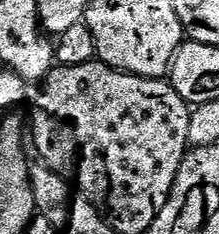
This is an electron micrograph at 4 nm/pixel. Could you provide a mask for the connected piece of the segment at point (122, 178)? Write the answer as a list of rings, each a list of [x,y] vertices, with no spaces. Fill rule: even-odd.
[[[95,60],[79,66],[58,66],[40,89],[34,102],[34,146],[44,165],[72,180],[91,202],[111,207],[114,214],[159,214],[170,198],[190,146],[192,110],[169,81],[141,78]]]

